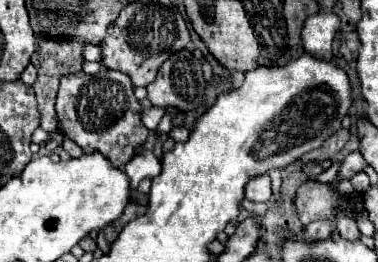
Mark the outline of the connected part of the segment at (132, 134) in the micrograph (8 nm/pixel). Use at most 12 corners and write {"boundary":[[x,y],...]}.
{"boundary":[[122,72],[60,80],[62,132],[116,168],[148,136]]}

